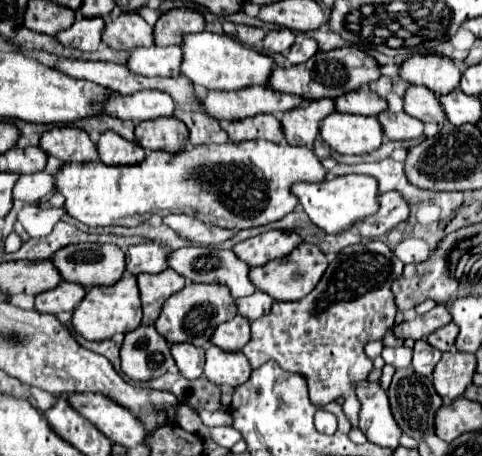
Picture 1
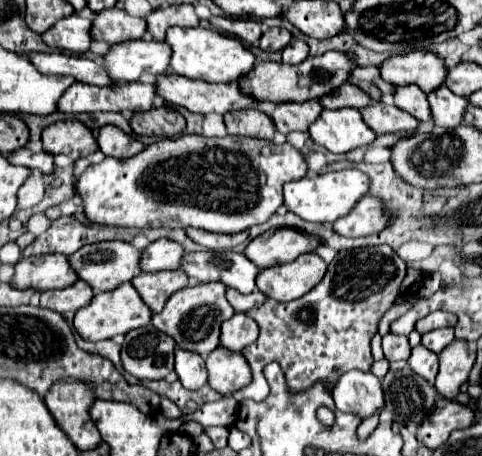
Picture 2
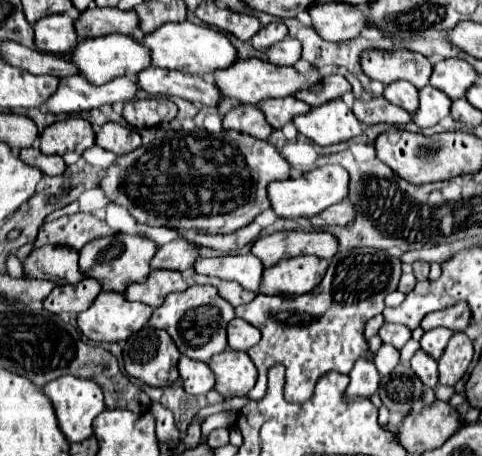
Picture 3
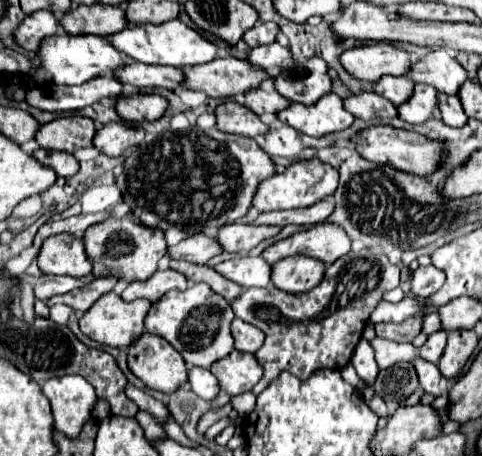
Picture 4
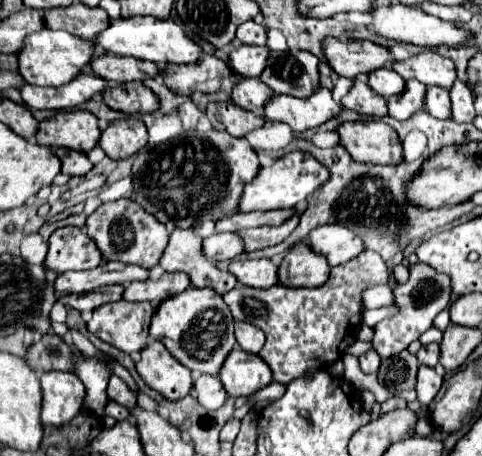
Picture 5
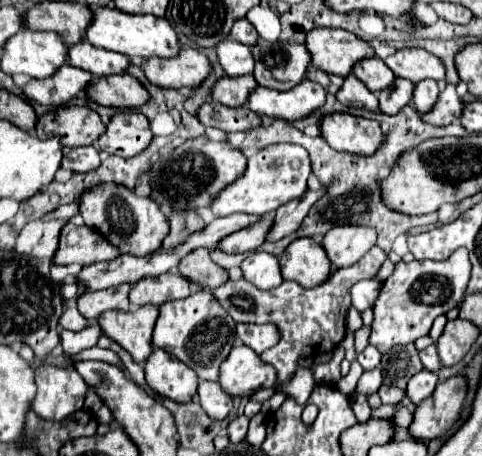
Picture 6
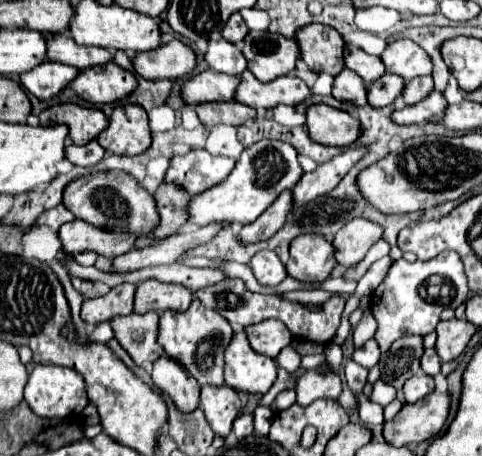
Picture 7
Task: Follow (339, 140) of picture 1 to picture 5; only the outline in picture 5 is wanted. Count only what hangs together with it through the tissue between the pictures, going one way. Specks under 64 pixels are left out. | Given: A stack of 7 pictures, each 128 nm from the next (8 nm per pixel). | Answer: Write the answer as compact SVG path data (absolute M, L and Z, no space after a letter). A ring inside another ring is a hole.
M318 88L308 100L294 96L274 96L266 106L266 118L274 122L288 124L294 132L306 132L318 128L320 124L336 118L342 112L342 106L332 98L328 88Z

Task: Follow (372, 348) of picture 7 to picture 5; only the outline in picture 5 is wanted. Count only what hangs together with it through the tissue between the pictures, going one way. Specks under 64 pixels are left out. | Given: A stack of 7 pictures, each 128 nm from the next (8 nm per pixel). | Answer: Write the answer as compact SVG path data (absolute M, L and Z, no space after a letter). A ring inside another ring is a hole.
M370 350L370 352L366 352L366 354L360 356L360 368L362 368L362 372L366 372L366 374L378 372L378 366L380 366L380 356L378 356L378 352Z

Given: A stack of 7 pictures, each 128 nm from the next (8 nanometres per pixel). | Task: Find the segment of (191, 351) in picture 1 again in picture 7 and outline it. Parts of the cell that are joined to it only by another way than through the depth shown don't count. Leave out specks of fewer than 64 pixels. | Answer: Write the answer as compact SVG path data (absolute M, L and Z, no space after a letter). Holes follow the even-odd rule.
M204 384L202 396L200 396L200 408L206 414L210 428L218 436L226 436L232 430L232 420L240 412L240 398L226 384L222 384L222 386Z

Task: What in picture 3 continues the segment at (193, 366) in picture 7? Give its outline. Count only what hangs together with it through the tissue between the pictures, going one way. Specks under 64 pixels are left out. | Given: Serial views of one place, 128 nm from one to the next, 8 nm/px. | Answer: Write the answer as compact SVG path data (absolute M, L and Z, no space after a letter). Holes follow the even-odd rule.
M196 284L184 292L168 294L164 304L154 310L148 324L152 328L166 330L184 356L200 360L200 362L208 362L214 354L220 354L228 348L226 326L232 318L234 318L234 306L228 304L214 286Z

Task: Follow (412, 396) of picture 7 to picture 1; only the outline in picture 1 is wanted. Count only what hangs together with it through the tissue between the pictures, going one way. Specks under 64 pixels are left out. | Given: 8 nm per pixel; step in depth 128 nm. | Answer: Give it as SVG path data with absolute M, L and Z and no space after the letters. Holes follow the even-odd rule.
M424 338L422 340L416 340L412 366L414 366L414 370L418 374L430 378L432 372L434 372L434 368L436 368L436 364L440 362L440 358L442 358L442 352L440 350L436 350L434 346L430 346Z

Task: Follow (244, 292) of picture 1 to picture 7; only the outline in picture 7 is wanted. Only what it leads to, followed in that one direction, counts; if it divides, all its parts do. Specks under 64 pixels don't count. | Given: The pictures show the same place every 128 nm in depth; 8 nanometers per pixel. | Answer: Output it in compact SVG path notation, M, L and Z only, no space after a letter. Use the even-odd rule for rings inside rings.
M260 250L252 256L248 264L262 286L278 286L286 278L286 268L274 252Z

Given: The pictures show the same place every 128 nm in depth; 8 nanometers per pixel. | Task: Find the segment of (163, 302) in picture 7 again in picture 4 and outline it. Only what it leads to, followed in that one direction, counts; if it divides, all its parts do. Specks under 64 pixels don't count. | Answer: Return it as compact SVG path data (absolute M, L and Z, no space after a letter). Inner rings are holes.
M168 268L168 270L154 272L154 276L150 276L144 282L128 284L128 288L122 292L122 300L132 302L136 298L146 298L146 300L150 300L154 304L168 290L186 290L186 288L188 288L188 280L184 278L184 274Z

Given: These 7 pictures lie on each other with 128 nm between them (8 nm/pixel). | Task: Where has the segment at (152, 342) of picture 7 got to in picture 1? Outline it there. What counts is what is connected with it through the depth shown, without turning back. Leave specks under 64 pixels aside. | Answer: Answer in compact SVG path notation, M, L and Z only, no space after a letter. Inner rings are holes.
M124 274L112 286L94 286L86 292L84 300L74 308L72 326L78 334L86 340L106 340L112 338L116 332L132 332L142 322L142 308L140 308L140 294L134 276Z

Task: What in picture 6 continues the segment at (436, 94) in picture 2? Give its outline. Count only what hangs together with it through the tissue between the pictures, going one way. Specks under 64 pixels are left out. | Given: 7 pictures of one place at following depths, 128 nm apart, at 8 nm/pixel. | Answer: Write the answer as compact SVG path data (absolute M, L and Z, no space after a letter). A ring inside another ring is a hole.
M396 78L394 88L386 88L384 92L378 94L380 110L388 116L394 116L412 102L412 94L414 94L414 84L410 80Z

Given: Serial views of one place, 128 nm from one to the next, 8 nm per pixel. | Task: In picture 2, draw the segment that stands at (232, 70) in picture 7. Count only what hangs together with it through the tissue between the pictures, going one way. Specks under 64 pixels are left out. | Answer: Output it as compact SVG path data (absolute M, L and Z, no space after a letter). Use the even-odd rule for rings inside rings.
M292 38L288 48L282 50L282 62L286 64L300 64L306 58L308 58L308 44L304 40Z

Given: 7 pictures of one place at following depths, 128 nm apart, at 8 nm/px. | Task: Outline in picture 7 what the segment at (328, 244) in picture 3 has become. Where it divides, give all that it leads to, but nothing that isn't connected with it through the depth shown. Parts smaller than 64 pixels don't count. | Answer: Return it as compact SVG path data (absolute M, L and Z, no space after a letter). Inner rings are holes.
M350 220L336 232L332 240L336 262L346 268L358 264L366 256L370 246L376 244L380 238L382 228L378 224L368 220Z

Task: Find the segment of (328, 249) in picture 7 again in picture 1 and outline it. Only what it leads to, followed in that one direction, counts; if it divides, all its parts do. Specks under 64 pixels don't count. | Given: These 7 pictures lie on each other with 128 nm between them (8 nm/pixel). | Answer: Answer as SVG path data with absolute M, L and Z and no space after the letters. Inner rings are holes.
M302 242L300 246L296 246L286 256L276 258L276 260L264 264L264 266L258 266L258 268L250 268L250 280L258 290L266 292L274 300L296 302L296 300L302 300L304 296L308 296L316 288L316 284L320 282L326 266L328 266L328 262L326 262L324 252L316 244Z

